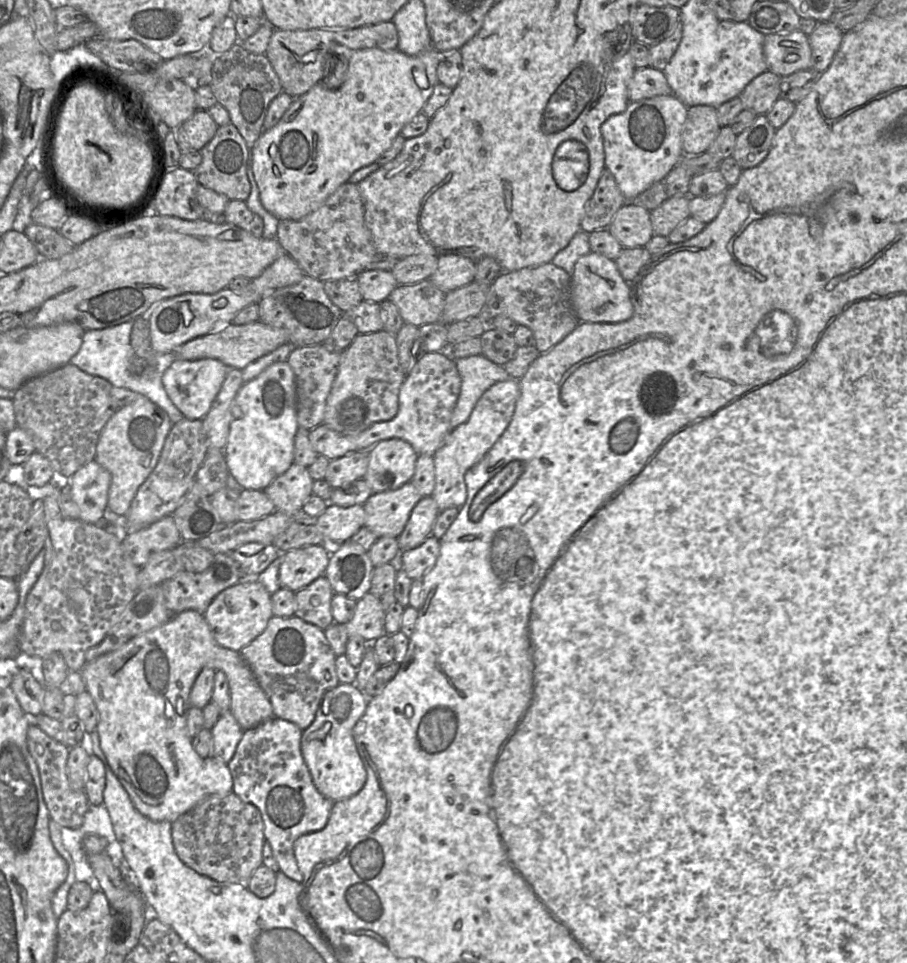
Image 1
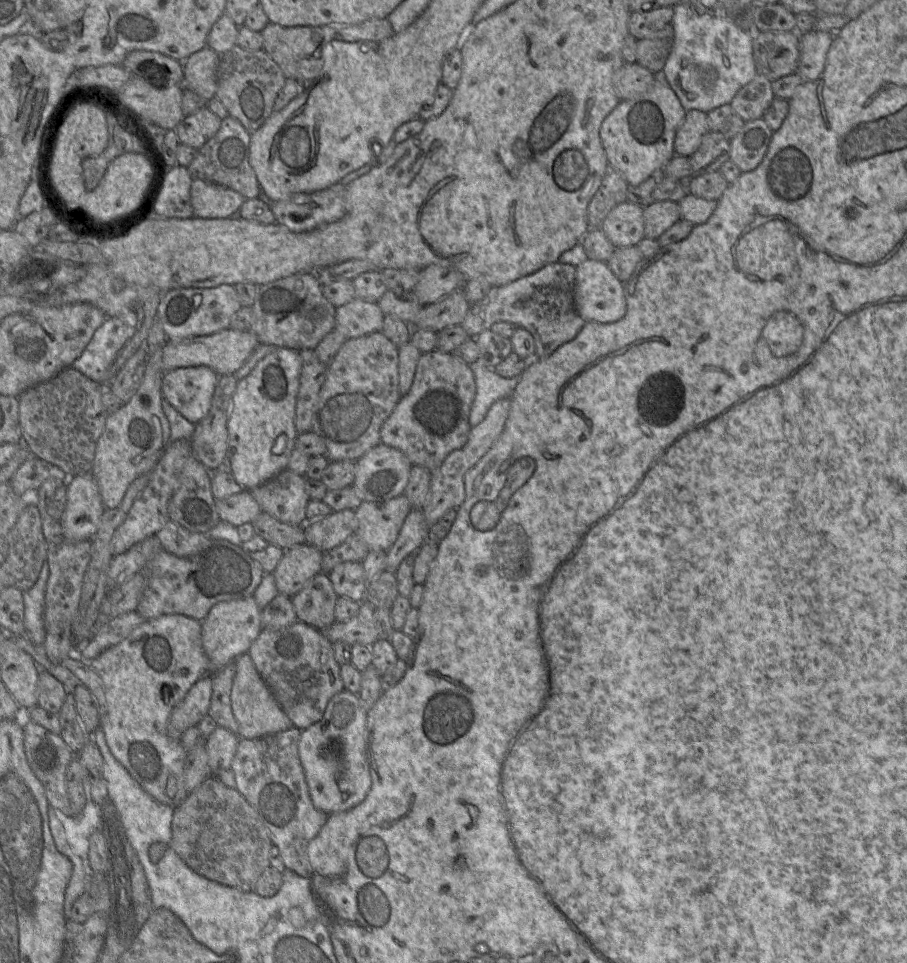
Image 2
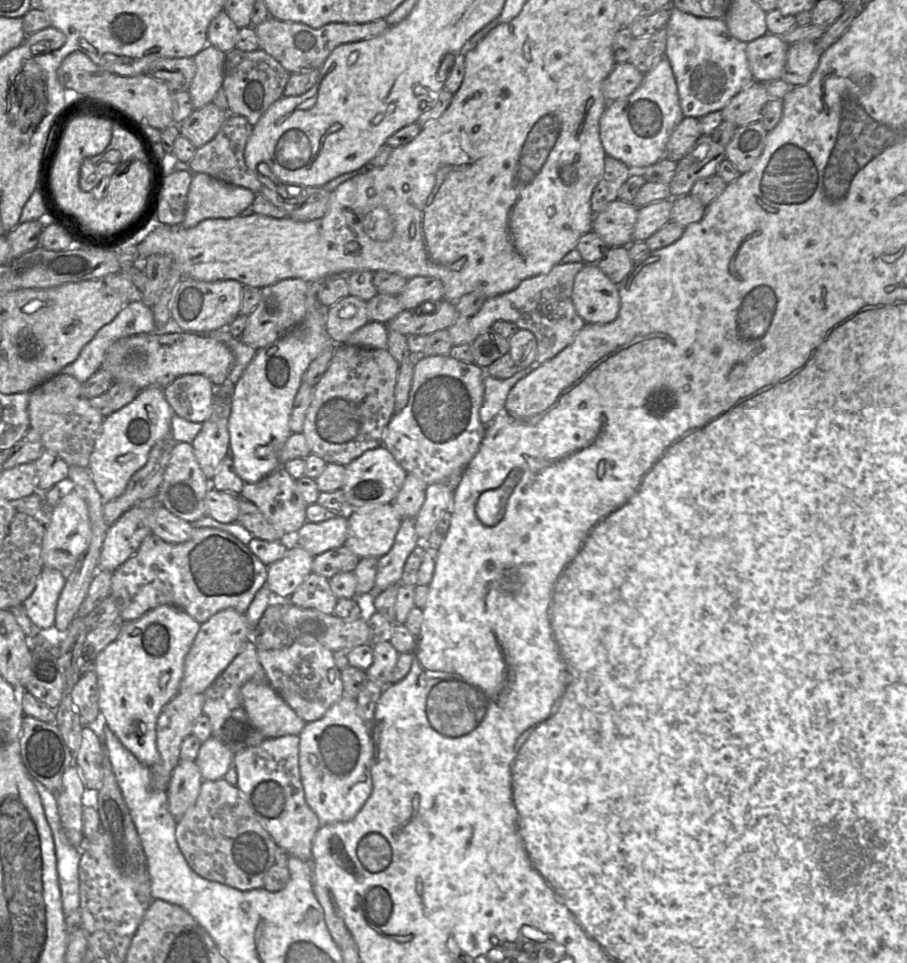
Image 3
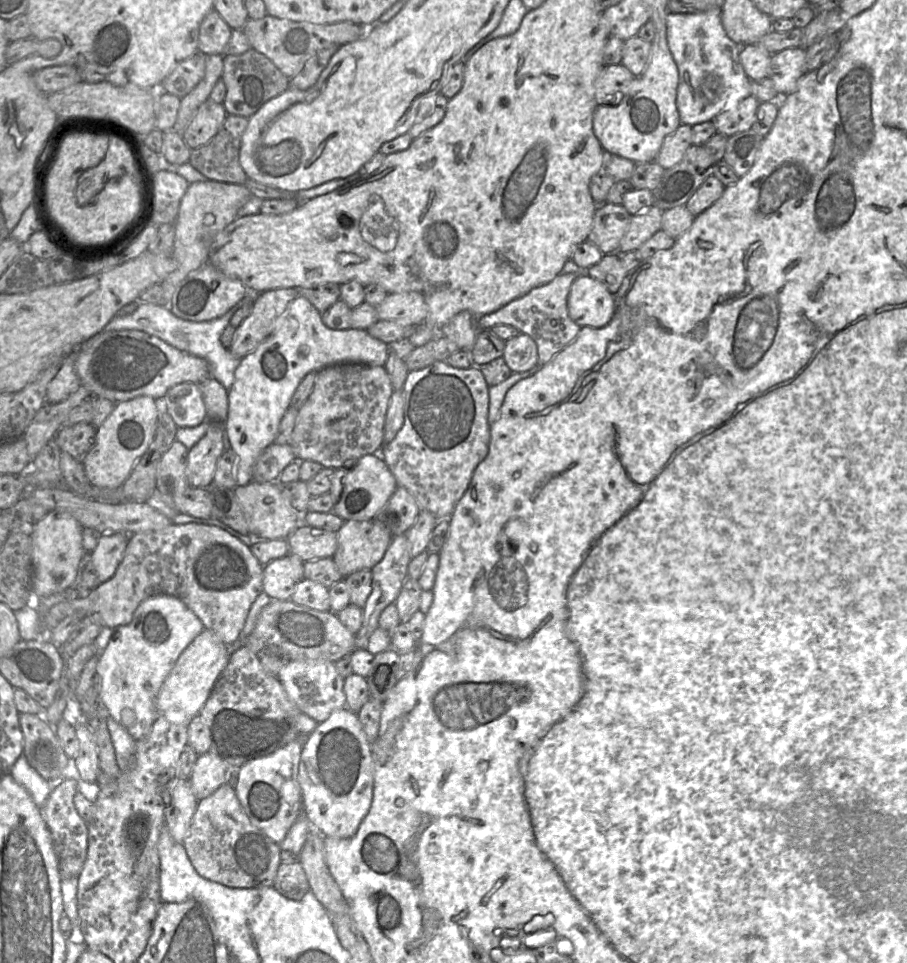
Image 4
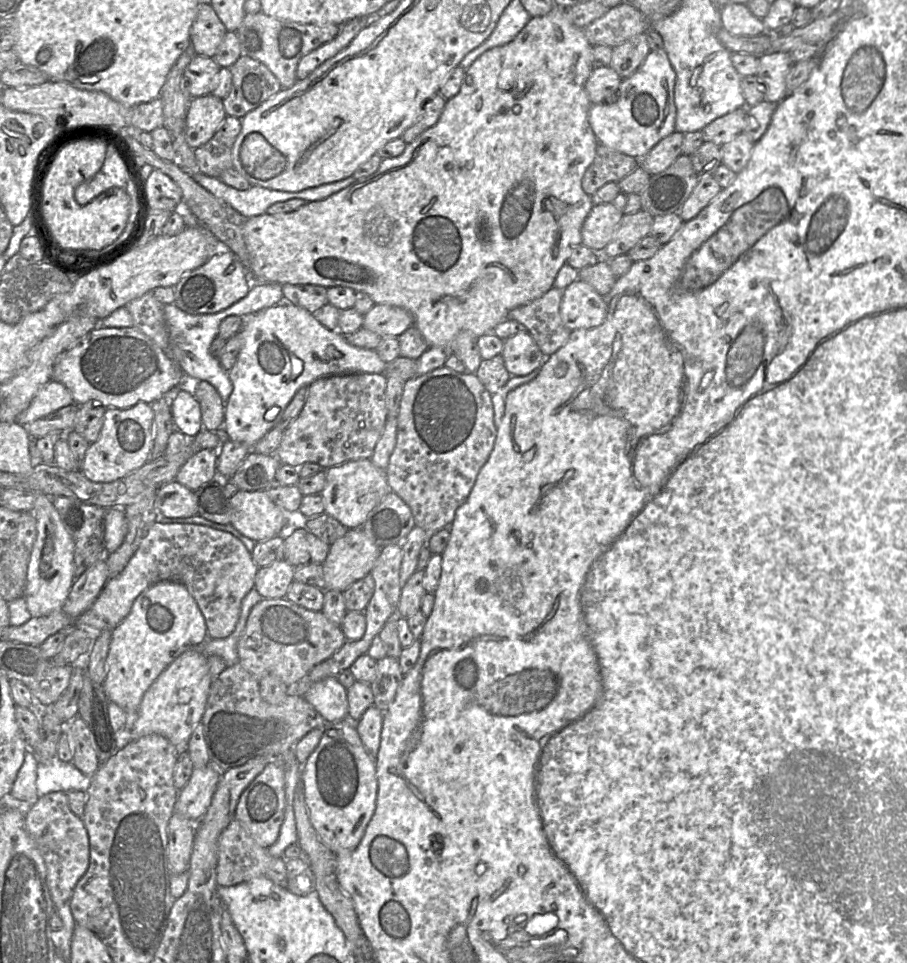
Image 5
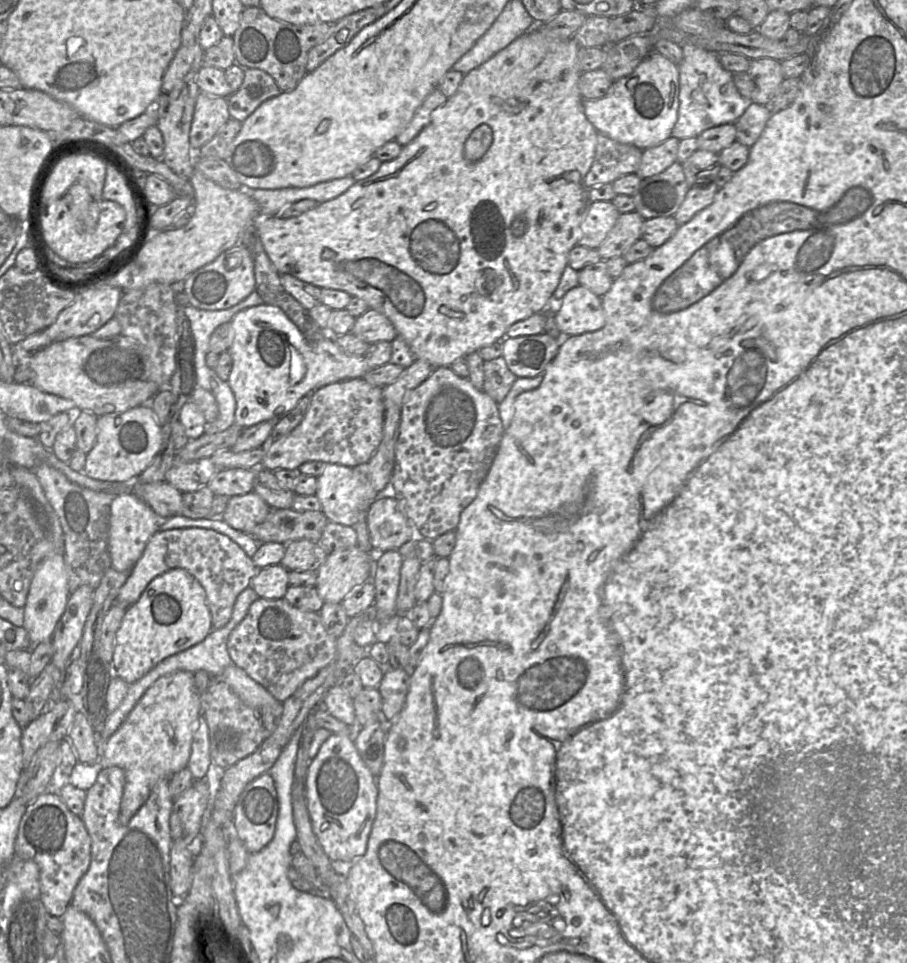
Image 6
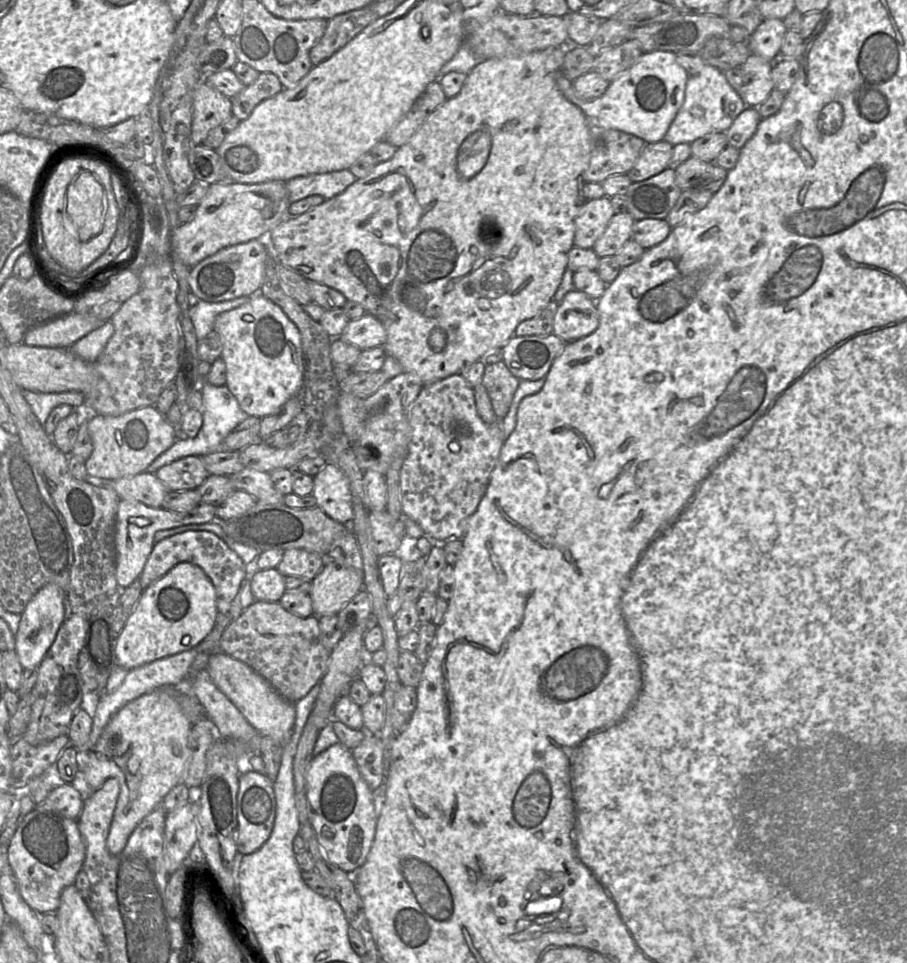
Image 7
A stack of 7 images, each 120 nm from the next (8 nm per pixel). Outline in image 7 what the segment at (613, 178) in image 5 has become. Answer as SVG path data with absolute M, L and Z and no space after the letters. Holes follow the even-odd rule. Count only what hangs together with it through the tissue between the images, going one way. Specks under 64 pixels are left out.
M586 116L586 121L590 134L590 161L586 170L586 181L601 184L613 175L627 174L647 143L632 134L606 127L595 117Z

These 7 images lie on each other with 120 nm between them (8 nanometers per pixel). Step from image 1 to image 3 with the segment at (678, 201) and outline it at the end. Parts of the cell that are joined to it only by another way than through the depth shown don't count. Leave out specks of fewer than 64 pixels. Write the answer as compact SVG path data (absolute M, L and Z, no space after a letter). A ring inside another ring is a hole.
M663 199L638 208L633 241L645 241L672 218L672 200Z

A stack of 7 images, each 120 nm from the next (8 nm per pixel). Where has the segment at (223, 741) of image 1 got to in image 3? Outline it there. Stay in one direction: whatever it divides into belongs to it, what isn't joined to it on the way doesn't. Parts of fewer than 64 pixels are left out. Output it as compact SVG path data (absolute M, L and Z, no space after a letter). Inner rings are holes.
M216 737L205 740L195 759L203 780L218 780L233 765L234 753Z

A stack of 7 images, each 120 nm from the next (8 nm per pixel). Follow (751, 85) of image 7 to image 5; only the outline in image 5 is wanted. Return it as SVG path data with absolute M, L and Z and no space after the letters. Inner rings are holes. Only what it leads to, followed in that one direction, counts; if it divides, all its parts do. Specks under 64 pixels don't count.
M767 52L759 56L757 76L766 86L764 101L778 104L787 96L786 78L793 64L788 52Z

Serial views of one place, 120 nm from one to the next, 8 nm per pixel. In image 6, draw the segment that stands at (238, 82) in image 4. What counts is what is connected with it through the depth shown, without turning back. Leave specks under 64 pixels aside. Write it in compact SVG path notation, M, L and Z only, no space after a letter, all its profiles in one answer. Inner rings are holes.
M244 68L244 71L241 87L227 97L230 117L241 123L263 102L282 92L274 78L265 71L256 68Z

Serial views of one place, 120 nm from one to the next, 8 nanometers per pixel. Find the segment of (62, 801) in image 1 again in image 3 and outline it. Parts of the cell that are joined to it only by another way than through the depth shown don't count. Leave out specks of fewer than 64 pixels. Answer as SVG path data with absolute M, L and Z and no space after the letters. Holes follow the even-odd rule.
M24 715L22 733L18 742L22 762L30 776L35 778L49 791L57 793L61 787L63 774L71 765L74 765L75 754L66 745L56 723L47 723Z

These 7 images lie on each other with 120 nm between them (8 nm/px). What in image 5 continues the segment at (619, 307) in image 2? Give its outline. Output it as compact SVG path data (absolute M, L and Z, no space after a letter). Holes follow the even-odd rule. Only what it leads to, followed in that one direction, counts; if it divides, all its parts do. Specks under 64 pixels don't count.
M578 278L563 290L560 315L570 331L594 328L604 322L607 304L589 283Z

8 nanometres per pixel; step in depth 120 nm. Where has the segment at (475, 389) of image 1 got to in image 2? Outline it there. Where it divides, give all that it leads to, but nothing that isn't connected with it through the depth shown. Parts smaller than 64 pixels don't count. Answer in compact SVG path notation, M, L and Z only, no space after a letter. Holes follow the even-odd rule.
M479 360L470 364L470 368L476 385L475 398L469 414L469 424L473 428L485 418L494 402L511 398L520 376L502 377L494 370L494 367L487 366Z

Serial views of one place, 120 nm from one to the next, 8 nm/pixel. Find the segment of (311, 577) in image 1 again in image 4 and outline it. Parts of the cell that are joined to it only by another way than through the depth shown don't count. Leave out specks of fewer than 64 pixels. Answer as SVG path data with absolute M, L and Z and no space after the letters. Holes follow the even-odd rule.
M289 553L264 565L263 592L271 600L289 600L297 584L304 579L304 563L297 555Z

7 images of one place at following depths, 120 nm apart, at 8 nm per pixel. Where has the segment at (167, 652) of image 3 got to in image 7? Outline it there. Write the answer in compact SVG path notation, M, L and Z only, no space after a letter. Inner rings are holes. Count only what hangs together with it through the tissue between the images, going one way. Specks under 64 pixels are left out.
M181 562L145 589L116 644L121 667L132 670L191 650L213 630L218 616L216 589L197 565Z

